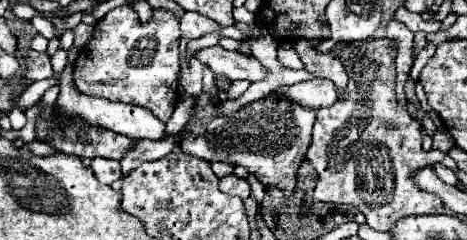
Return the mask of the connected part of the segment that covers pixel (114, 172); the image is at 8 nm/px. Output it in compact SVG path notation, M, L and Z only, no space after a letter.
M97 157L97 159L91 161L91 169L93 169L95 177L97 177L101 183L105 183L105 185L111 185L113 181L117 181L117 179L123 177L119 161L111 161L111 159Z

